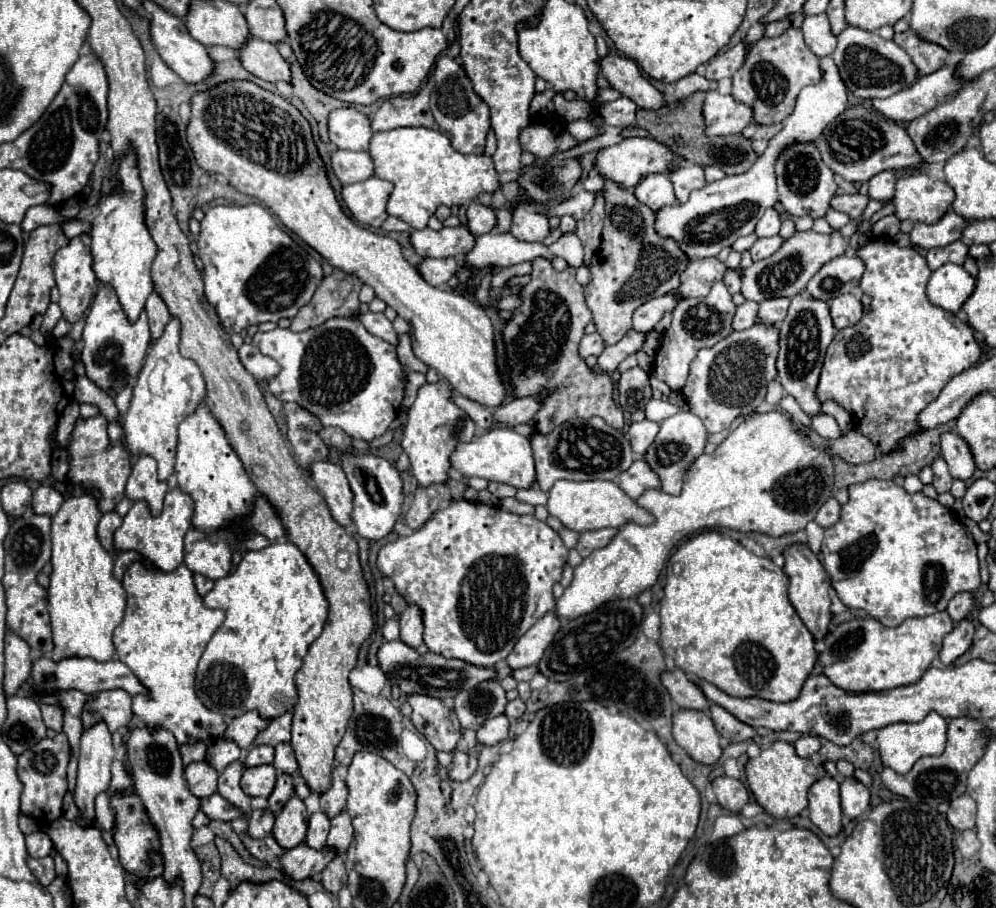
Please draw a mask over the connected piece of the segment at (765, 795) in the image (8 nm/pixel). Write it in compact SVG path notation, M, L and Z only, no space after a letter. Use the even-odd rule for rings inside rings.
M776 740L772 746L764 748L760 756L746 762L746 780L756 798L756 802L774 818L794 818L808 806L808 788L820 780L826 772L822 766L814 764L810 758L800 758L794 752L794 746L782 740Z

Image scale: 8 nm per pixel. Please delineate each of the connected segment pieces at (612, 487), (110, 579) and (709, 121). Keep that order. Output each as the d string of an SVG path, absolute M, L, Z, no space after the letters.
M558 480L548 492L548 514L556 516L564 528L574 532L586 530L600 530L600 528L622 528L626 522L636 524L652 524L654 518L640 508L632 498L628 498L616 482L608 480L586 480L586 482L572 482L572 480Z
M82 494L64 500L52 518L52 574L48 586L48 612L54 636L52 660L76 656L108 662L114 658L112 632L122 622L126 590L112 574L112 556L98 542L96 526L100 516L96 498Z
M708 90L702 106L706 136L740 134L752 122L752 108L736 102L732 96L722 96L718 90Z

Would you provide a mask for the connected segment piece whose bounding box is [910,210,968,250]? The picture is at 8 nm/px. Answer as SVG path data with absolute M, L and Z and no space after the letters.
M950 210L936 224L916 222L914 230L910 232L910 240L914 246L926 248L926 250L936 246L948 246L962 238L962 230L966 228L966 224L968 224L966 218Z

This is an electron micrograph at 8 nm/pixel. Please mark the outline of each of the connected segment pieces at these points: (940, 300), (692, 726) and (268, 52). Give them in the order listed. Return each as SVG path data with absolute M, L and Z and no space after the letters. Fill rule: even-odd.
M944 264L928 280L928 300L948 312L958 312L974 292L974 278L958 264Z
M676 710L672 714L672 736L700 764L714 764L722 754L720 736L702 710Z
M248 36L246 44L242 44L238 52L242 66L254 76L268 82L276 82L276 80L290 82L290 64L280 56L274 44Z

